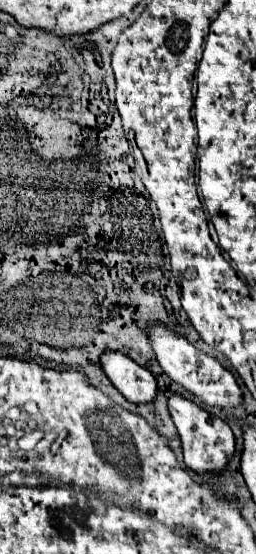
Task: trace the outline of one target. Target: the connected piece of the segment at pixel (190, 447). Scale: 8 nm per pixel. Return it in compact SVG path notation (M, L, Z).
M179 394L169 396L169 414L179 430L187 468L195 470L197 474L205 474L205 472L219 472L227 466L229 458L235 452L235 438L233 438L231 428L227 426L227 422L223 422L219 416L209 414L207 410L203 410L201 406L197 406L195 402L191 402Z

